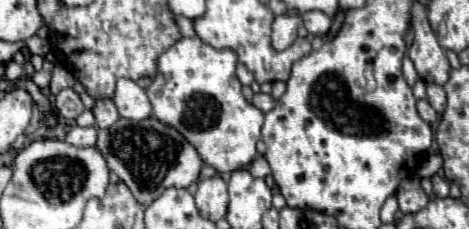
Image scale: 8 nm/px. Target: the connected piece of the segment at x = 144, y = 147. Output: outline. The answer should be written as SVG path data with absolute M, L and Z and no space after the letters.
M154 117L138 123L118 119L110 129L98 129L96 147L104 155L108 167L130 187L142 205L150 205L150 201L158 199L168 187L188 187L198 181L200 169L204 167L196 147L188 143L174 127Z

